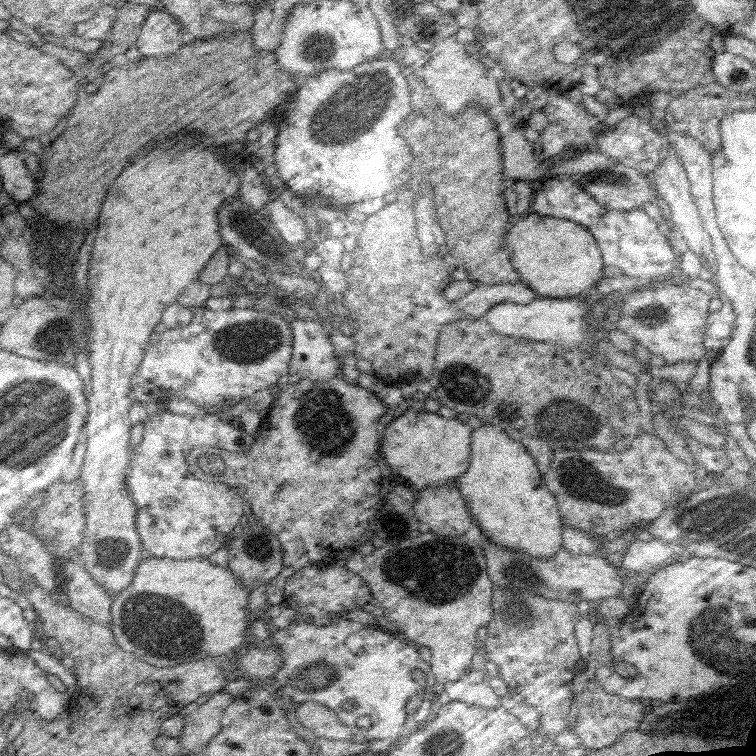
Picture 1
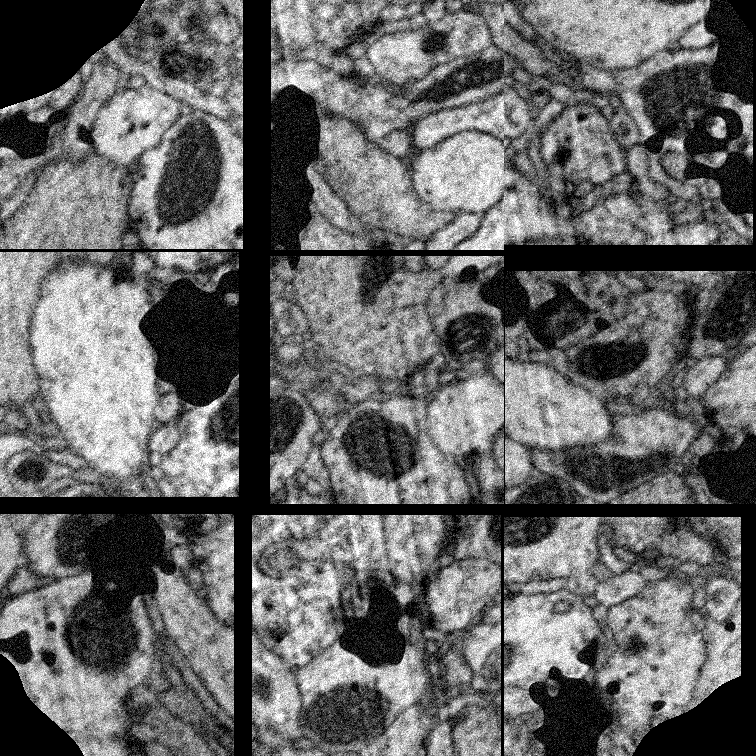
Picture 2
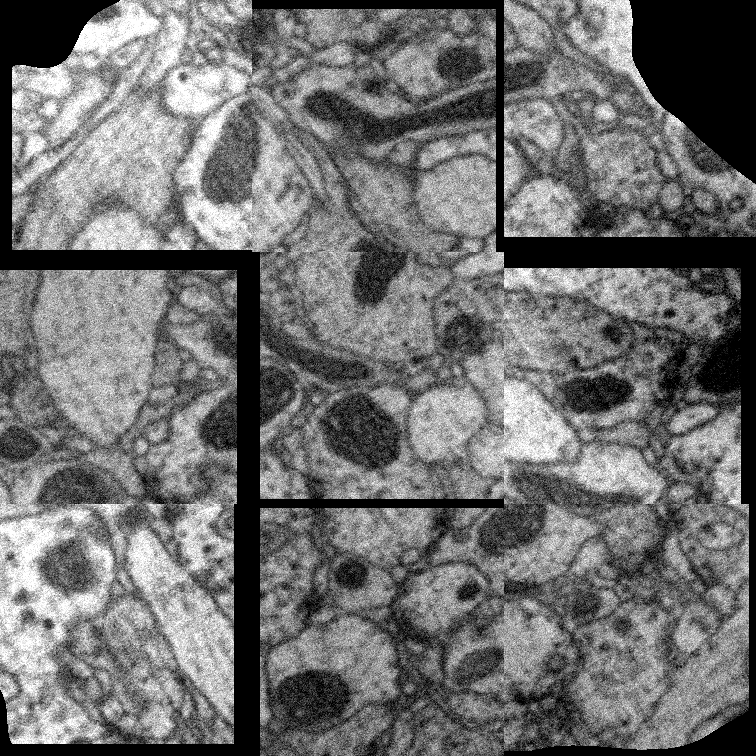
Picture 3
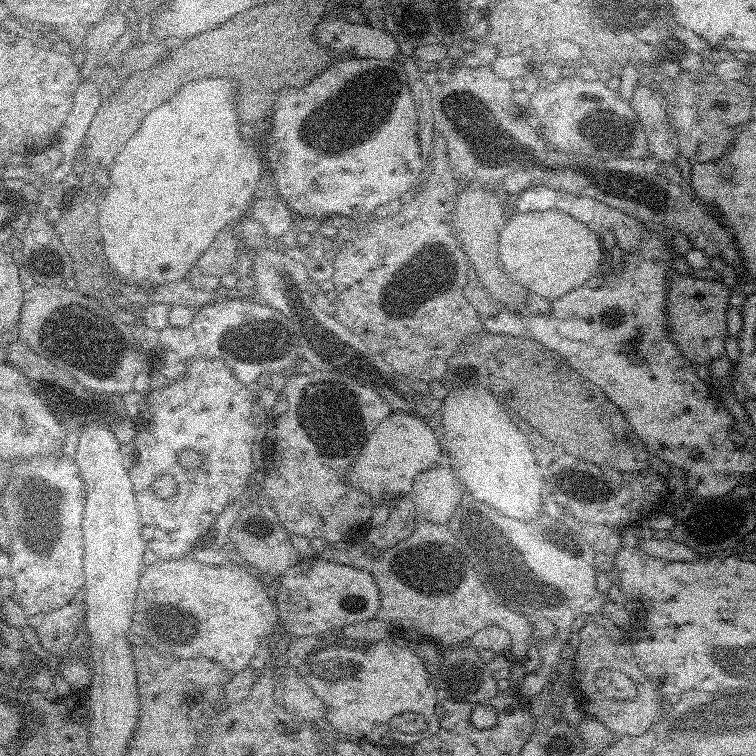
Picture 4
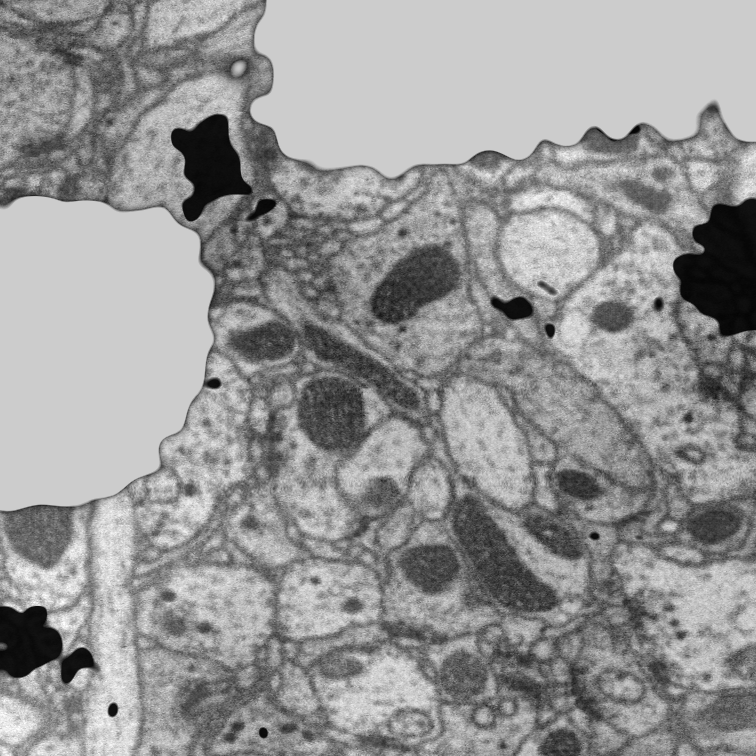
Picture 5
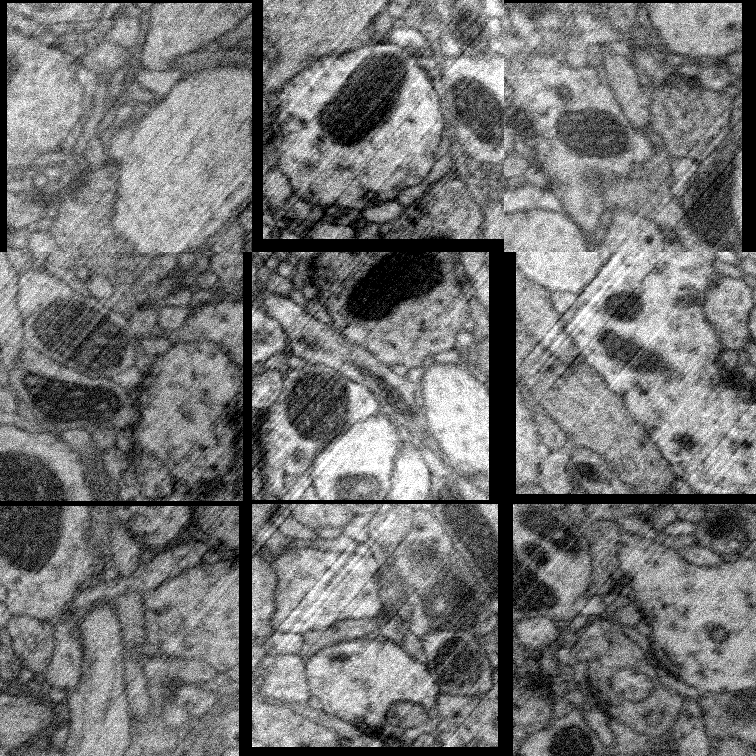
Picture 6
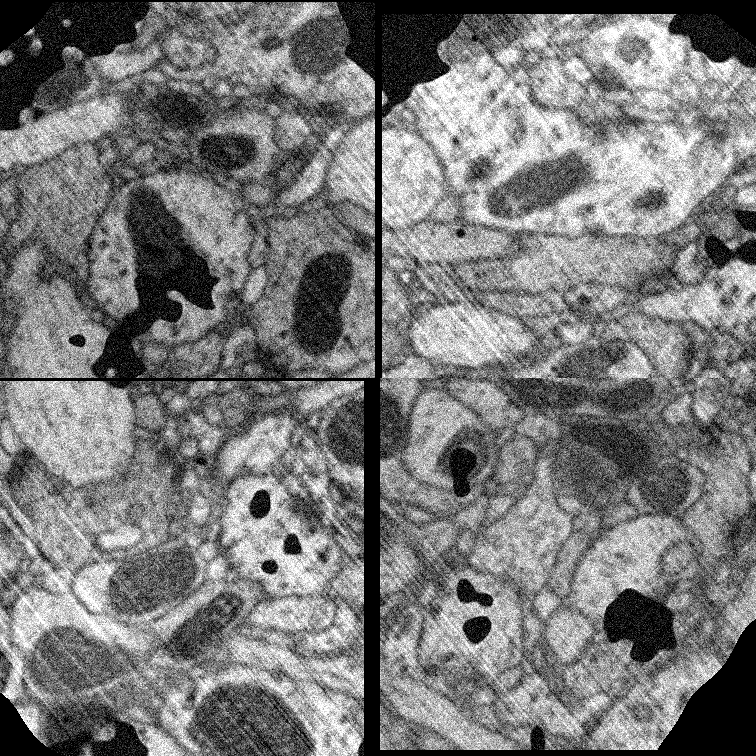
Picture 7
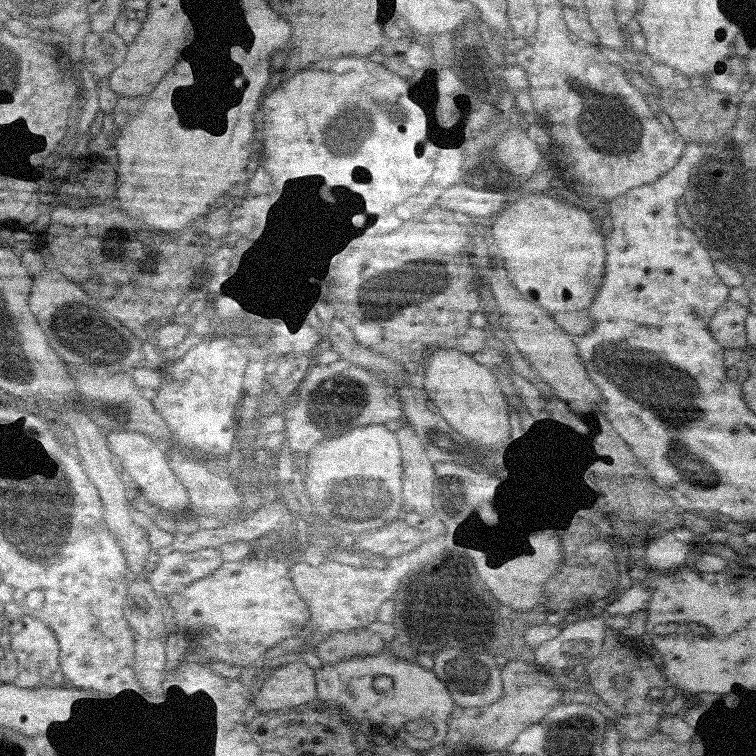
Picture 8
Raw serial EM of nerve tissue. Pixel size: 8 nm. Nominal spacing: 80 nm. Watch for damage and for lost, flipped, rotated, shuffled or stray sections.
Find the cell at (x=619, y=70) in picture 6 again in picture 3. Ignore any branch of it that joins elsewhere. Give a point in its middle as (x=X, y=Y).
(x=532, y=31)

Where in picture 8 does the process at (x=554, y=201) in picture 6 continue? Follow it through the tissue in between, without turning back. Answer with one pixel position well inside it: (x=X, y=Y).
(x=468, y=199)

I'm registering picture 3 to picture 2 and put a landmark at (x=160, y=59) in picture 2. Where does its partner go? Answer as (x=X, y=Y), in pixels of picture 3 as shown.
(x=231, y=33)

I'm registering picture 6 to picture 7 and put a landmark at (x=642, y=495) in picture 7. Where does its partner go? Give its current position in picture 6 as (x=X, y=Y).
(x=439, y=651)

